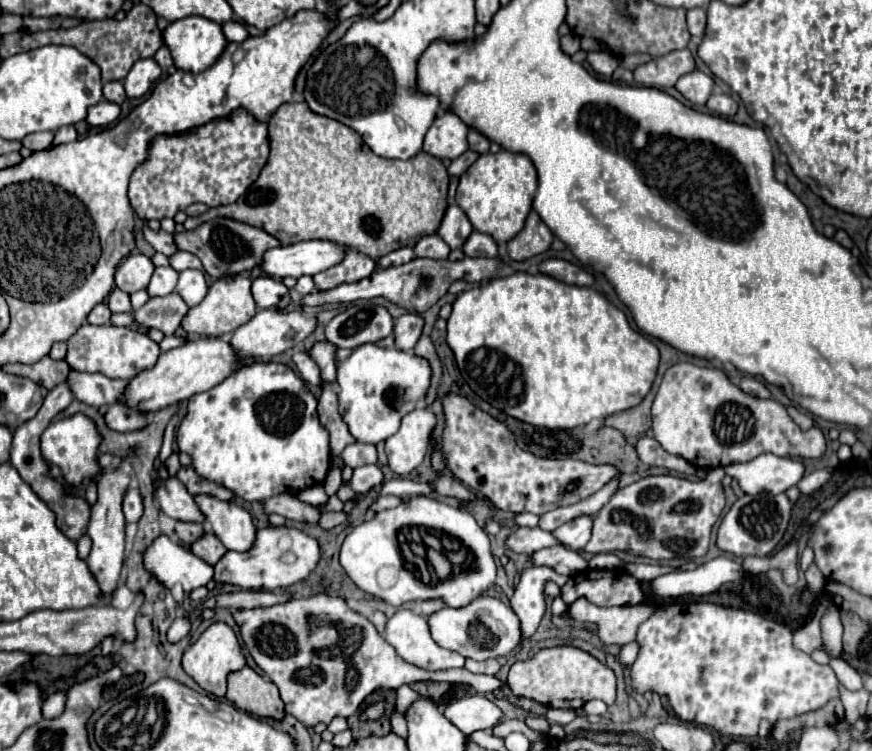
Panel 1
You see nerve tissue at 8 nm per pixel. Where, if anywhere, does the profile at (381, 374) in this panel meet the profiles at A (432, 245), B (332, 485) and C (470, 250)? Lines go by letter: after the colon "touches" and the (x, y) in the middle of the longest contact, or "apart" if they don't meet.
A: apart
B: apart
C: apart

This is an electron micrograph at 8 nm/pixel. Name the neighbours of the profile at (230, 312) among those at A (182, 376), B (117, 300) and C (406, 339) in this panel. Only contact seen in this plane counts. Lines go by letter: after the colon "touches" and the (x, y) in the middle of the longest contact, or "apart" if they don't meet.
A: touches (207, 336)
B: apart
C: apart

